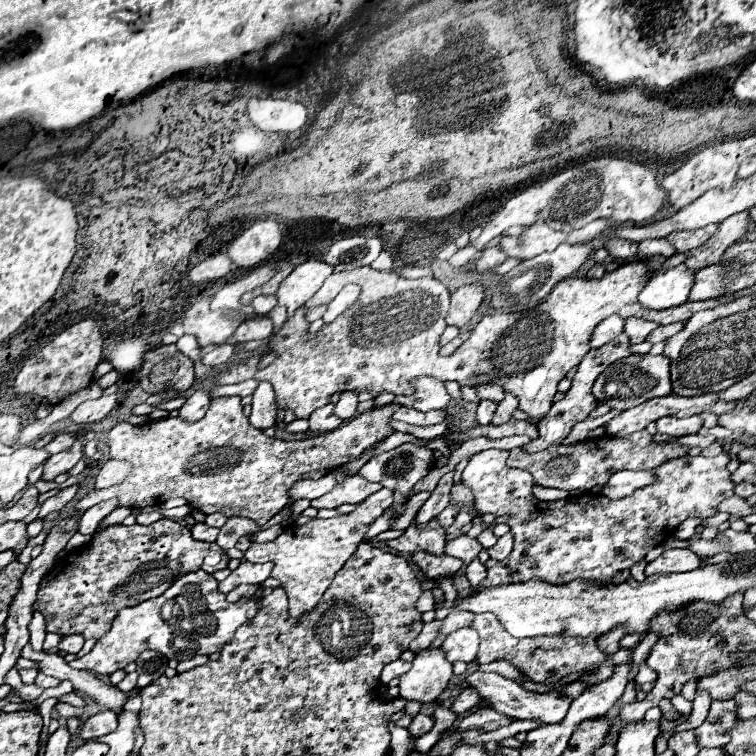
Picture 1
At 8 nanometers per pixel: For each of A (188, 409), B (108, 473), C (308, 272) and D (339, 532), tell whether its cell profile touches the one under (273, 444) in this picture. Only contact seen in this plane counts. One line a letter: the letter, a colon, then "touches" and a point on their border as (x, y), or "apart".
A: touches (196, 420)
B: touches (123, 477)
C: apart
D: apart

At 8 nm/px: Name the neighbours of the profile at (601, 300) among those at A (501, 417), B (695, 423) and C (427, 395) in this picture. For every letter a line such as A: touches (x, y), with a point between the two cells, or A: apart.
A: touches (514, 395)
B: apart
C: touches (415, 377)

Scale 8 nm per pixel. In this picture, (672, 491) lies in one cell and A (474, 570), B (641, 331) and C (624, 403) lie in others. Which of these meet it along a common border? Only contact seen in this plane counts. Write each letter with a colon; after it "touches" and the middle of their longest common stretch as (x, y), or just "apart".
A: touches (485, 577)
B: apart
C: apart

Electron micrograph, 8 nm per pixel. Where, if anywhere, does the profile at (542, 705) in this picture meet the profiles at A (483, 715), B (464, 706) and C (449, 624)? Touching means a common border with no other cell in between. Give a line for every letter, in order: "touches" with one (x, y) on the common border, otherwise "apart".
A: touches (499, 711)
B: touches (478, 691)
C: apart

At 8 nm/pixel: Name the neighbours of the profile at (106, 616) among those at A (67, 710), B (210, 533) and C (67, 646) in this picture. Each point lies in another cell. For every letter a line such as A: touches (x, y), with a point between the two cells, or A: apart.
A: apart
B: touches (198, 539)
C: touches (75, 633)

